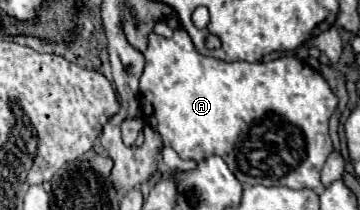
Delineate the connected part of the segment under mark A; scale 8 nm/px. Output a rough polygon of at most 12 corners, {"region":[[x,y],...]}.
{"region":[[151,33],[143,115],[243,185],[323,189],[337,97],[297,57]]}

